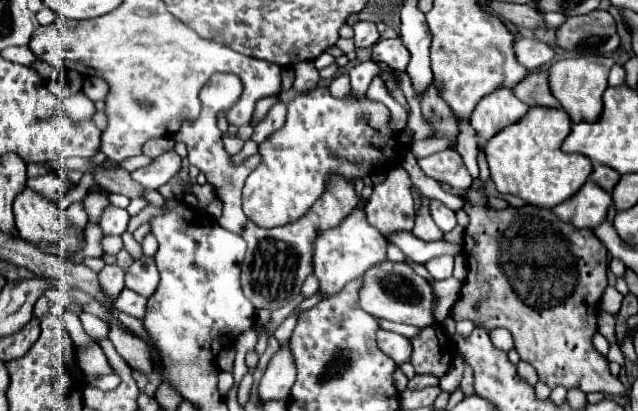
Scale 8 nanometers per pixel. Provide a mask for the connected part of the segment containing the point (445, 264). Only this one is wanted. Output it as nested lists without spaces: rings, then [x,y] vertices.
[[[442,255],[442,257],[430,259],[426,263],[426,269],[434,279],[446,279],[446,277],[452,277],[452,265],[454,265],[454,257]]]

